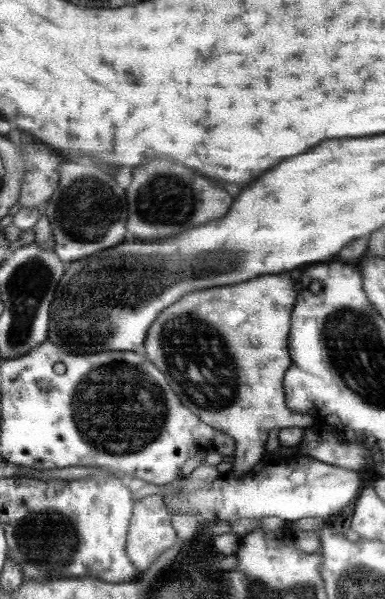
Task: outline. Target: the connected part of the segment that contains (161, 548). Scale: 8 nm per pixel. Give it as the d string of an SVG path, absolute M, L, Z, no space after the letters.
M162 495L144 498L136 496L126 550L138 572L147 571L175 543L177 543L177 531L173 527L173 514L167 508L166 499Z

